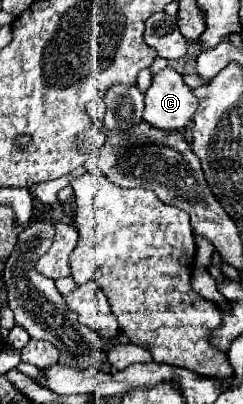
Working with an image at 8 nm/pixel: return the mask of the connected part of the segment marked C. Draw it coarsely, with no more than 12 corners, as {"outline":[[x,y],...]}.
{"outline":[[165,68],[145,92],[145,122],[183,132],[197,98]]}

